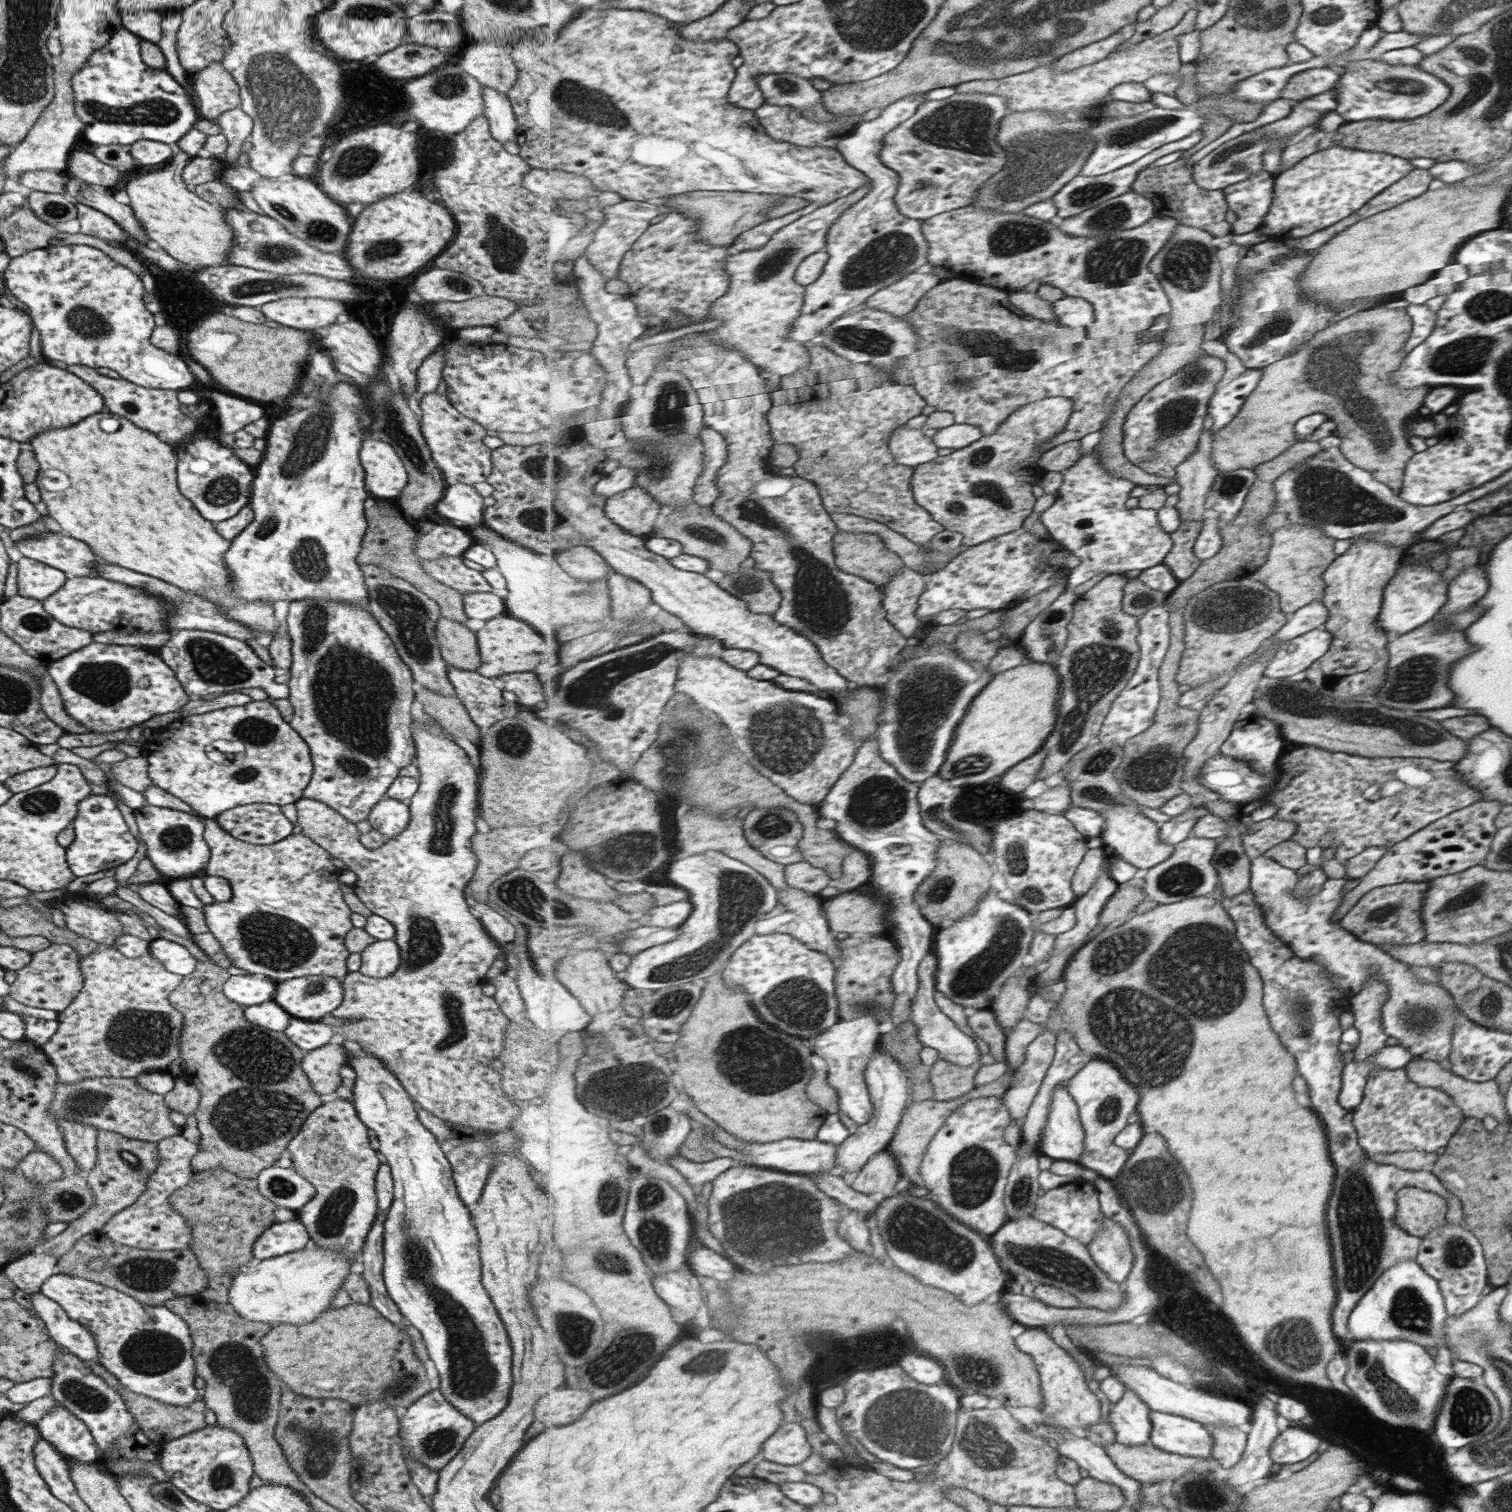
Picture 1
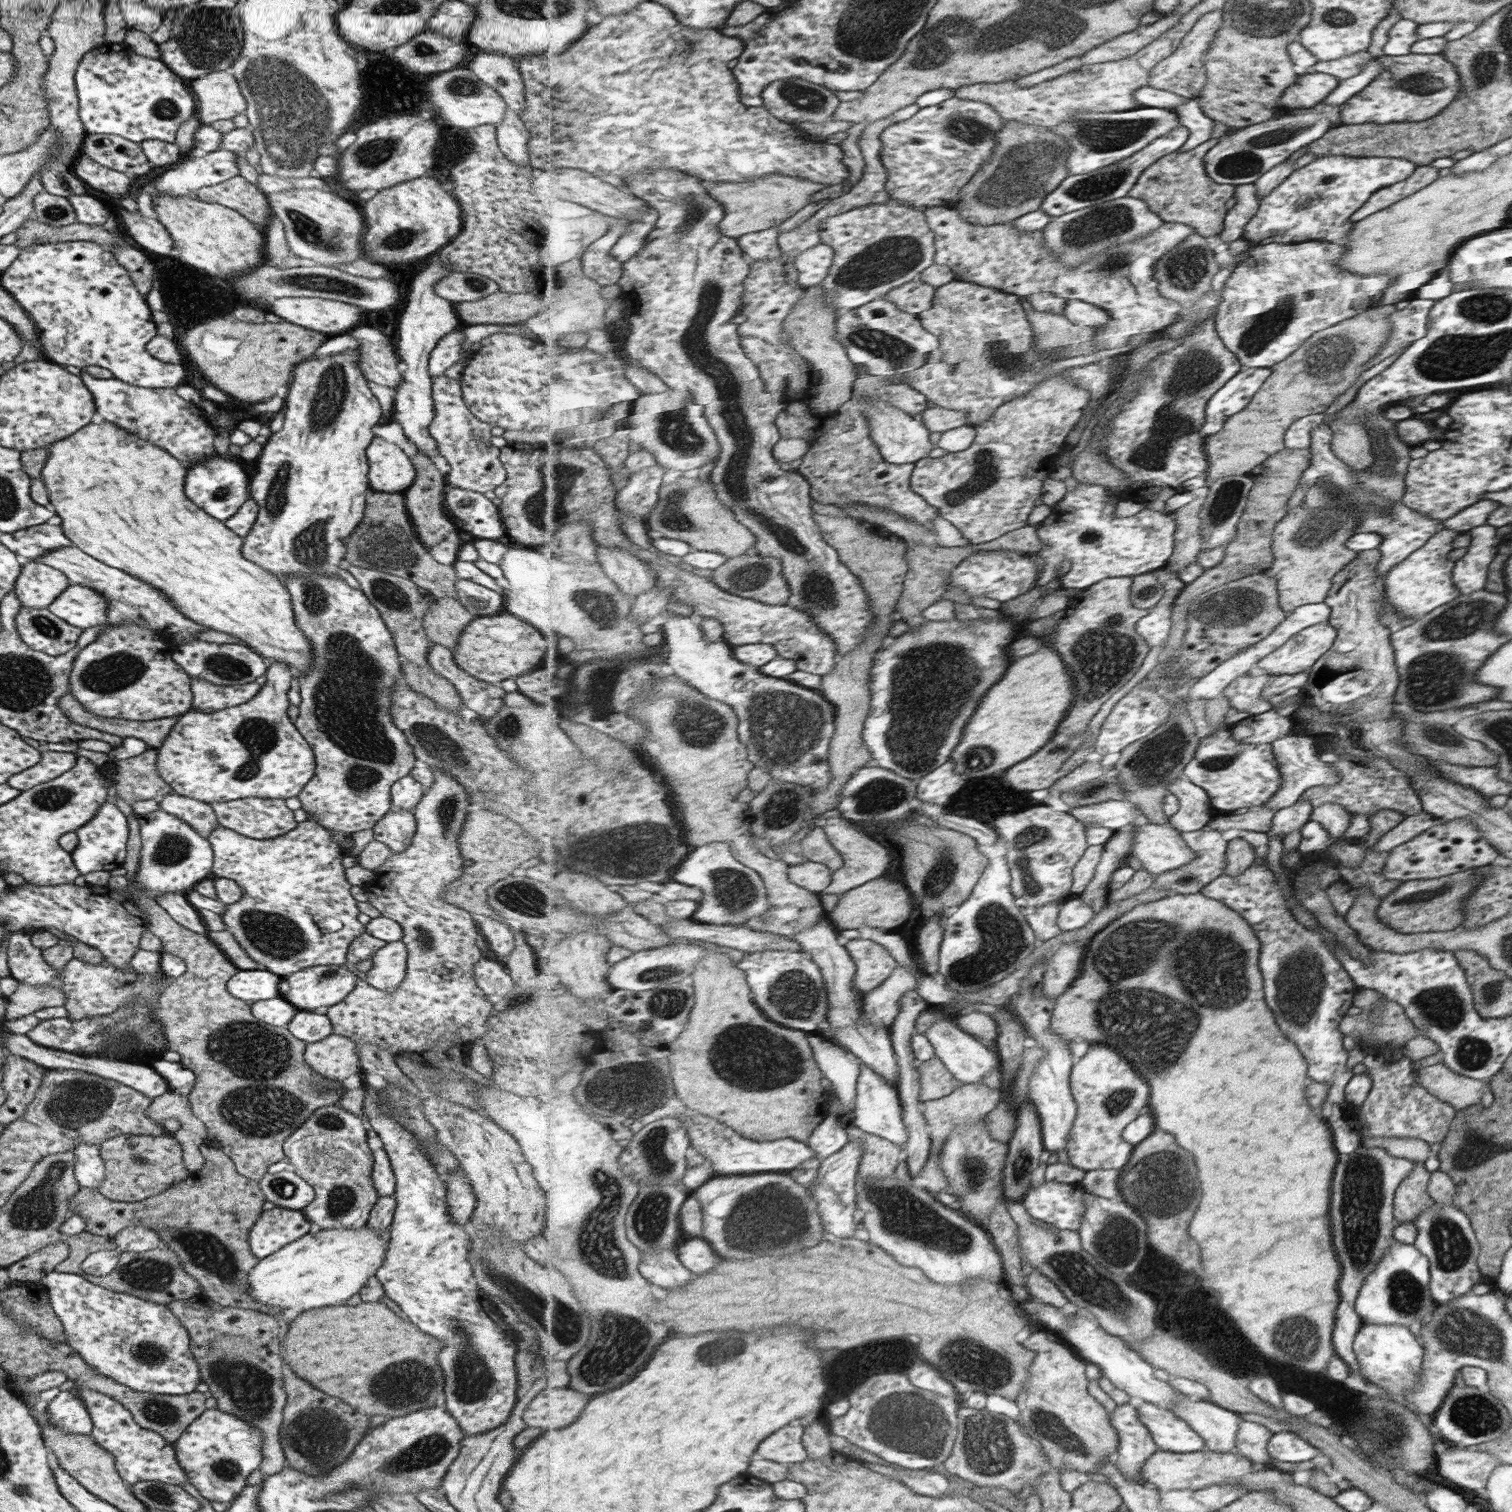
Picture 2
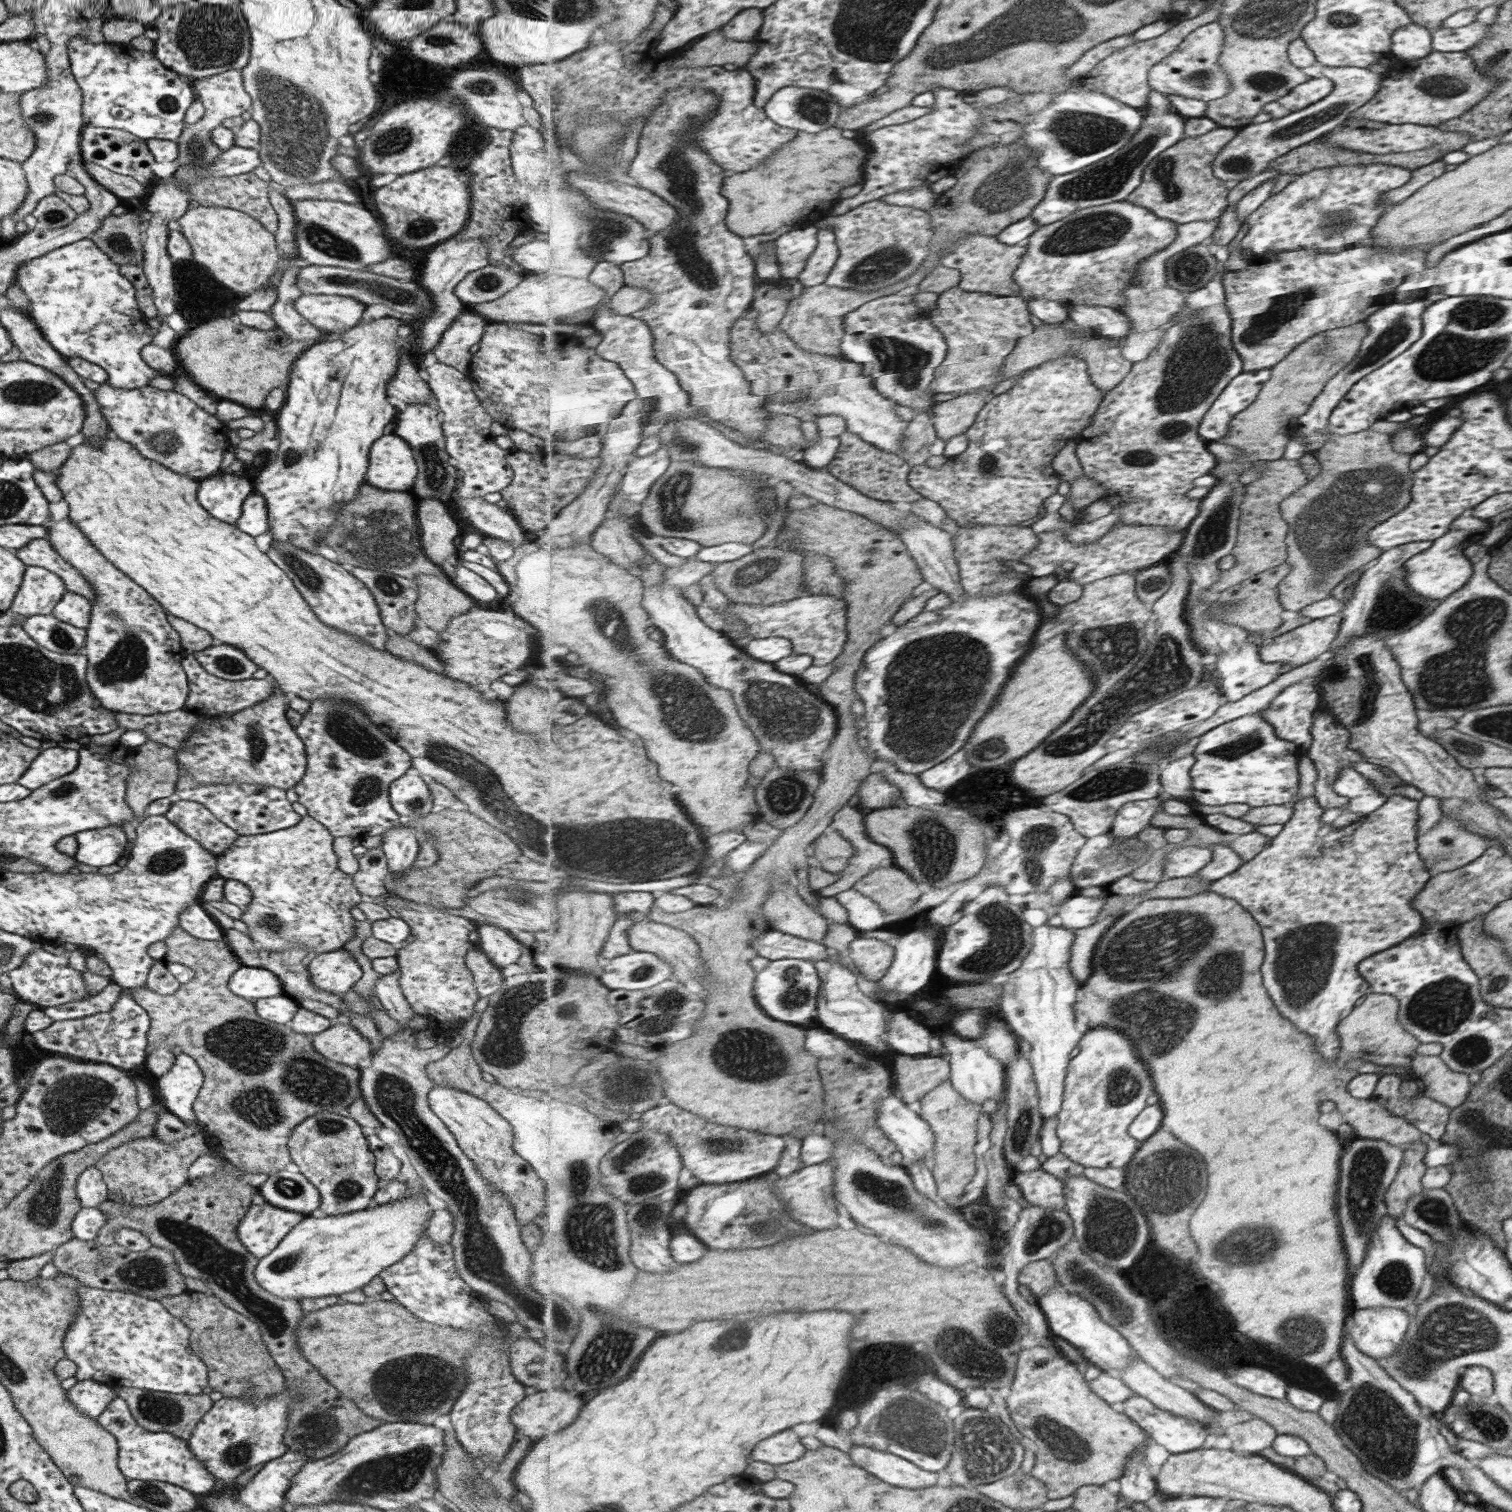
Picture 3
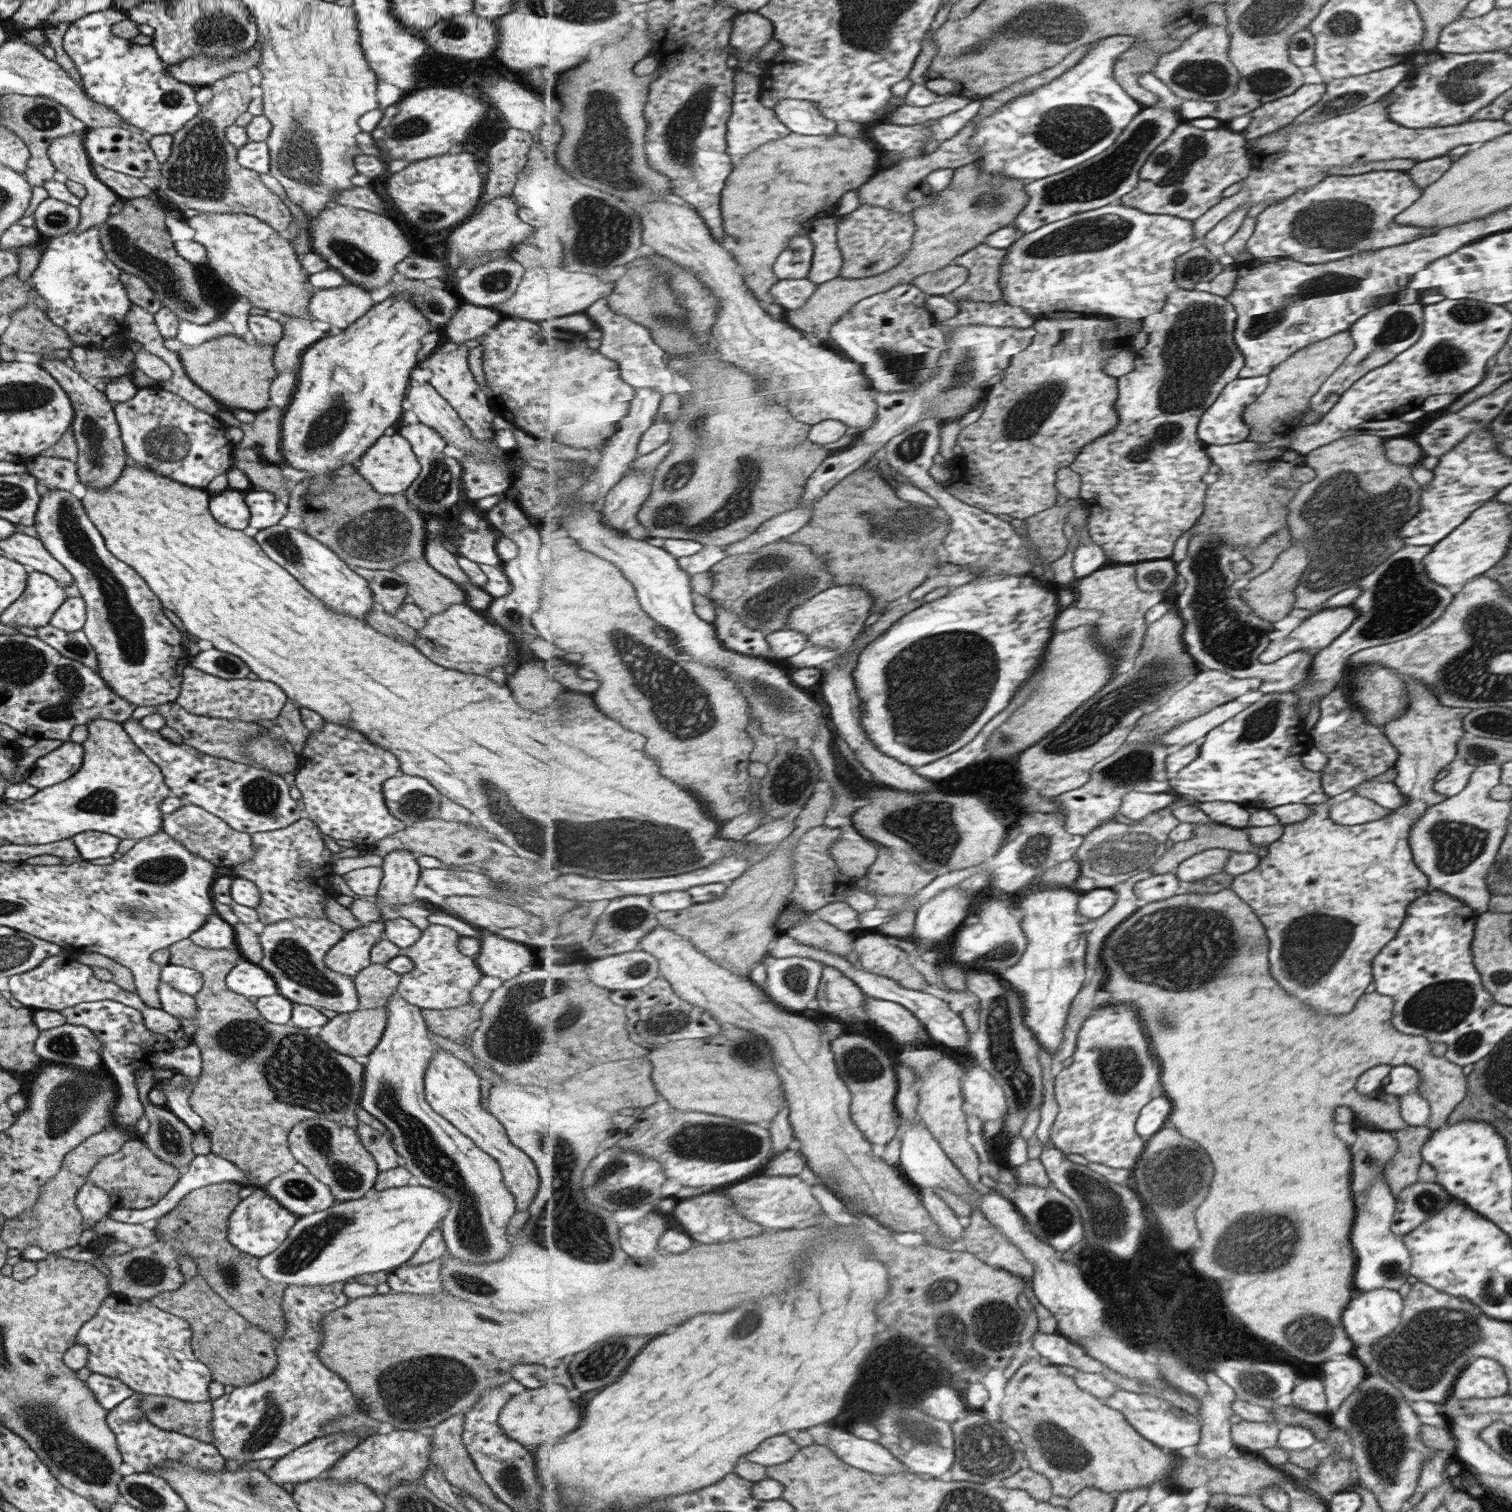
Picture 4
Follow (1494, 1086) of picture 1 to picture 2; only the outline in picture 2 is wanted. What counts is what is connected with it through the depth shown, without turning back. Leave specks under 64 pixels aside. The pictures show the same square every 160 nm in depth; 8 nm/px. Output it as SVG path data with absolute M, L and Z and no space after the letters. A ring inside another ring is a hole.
M1442 1062L1415 1071L1415 1077L1429 1093L1457 1110L1480 1102L1482 1092L1490 1091L1487 1080L1475 1080L1449 1070Z

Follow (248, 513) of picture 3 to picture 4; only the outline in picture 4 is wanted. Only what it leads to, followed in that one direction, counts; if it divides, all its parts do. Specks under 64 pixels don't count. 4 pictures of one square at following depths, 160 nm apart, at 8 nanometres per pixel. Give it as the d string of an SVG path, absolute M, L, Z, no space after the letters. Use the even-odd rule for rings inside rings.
M261 490L244 492L244 503L250 512L250 518L243 532L251 537L263 528L277 525L283 514L288 512L286 506L271 493Z

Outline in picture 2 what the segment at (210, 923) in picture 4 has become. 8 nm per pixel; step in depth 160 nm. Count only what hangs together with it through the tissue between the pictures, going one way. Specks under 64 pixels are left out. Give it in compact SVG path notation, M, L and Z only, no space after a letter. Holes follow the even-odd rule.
M165 893L161 897L155 897L155 902L176 924L193 933L206 936L205 926L201 922L198 911L189 906L183 894Z

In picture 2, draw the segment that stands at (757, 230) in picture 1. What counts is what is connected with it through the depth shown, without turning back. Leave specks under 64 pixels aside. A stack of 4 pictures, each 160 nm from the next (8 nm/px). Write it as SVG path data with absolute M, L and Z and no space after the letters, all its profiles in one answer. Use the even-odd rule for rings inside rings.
M777 226L761 232L753 232L739 239L740 247L750 260L772 260L782 255L780 233Z

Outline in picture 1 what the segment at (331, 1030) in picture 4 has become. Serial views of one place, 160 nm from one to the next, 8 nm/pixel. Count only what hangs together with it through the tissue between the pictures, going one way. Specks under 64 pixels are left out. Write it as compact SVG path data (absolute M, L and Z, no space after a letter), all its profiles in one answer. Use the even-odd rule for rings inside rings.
M324 1044L304 1053L301 1070L311 1088L320 1096L333 1092L341 1082L340 1068L347 1064L346 1050L340 1044Z

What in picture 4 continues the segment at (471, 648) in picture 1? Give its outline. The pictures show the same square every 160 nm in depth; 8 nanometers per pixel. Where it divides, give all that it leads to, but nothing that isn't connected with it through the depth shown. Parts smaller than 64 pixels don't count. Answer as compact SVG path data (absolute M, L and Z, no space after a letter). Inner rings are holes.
M424 558L407 559L393 568L406 586L406 594L426 616L440 613L450 604L467 602L463 589L439 574Z

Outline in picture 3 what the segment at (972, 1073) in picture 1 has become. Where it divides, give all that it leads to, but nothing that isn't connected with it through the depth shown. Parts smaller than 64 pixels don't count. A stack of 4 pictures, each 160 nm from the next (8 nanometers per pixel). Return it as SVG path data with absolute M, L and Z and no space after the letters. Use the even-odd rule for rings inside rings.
M935 1051L925 1056L897 1054L894 1061L895 1094L906 1103L922 1098L951 1076L951 1061Z

